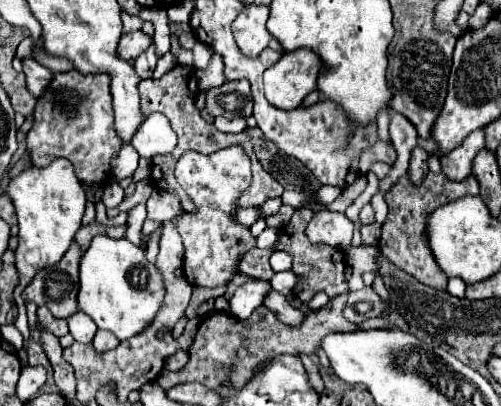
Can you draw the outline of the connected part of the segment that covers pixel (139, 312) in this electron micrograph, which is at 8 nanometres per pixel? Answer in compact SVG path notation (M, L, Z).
M98 236L90 244L90 248L84 252L80 260L80 280L78 280L78 308L88 314L100 330L108 330L116 334L120 340L132 338L134 334L142 332L144 326L150 324L150 318L154 318L160 302L162 302L162 282L160 274L154 264L150 264L144 256L144 250L140 246L134 246L130 240L114 240L110 236Z

